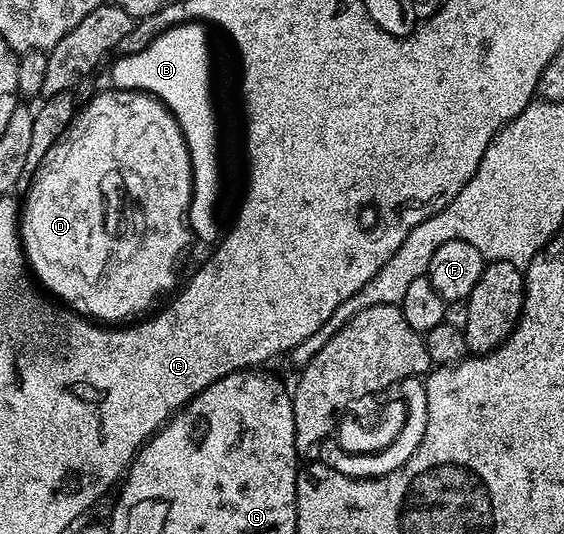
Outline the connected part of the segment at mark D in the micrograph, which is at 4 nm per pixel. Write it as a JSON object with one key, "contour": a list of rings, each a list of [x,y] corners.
{"contour":[[[107,87],[104,93],[99,93],[87,106],[80,108],[72,119],[71,125],[49,147],[45,159],[31,176],[31,186],[25,191],[21,201],[21,220],[19,235],[23,242],[25,260],[33,274],[34,280],[52,298],[58,299],[64,306],[70,307],[74,312],[99,323],[123,323],[126,317],[138,318],[162,293],[170,294],[176,288],[175,264],[183,253],[189,238],[189,210],[191,208],[191,156],[175,122],[170,109],[157,97],[150,93],[141,93],[134,89],[116,89]]]}

